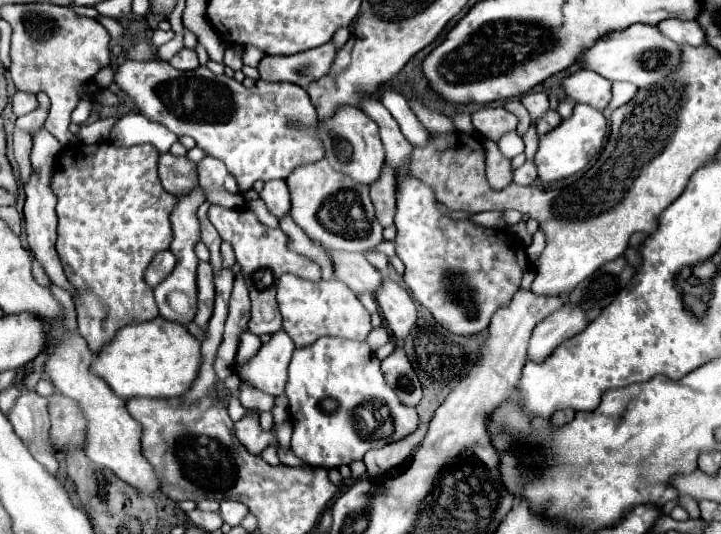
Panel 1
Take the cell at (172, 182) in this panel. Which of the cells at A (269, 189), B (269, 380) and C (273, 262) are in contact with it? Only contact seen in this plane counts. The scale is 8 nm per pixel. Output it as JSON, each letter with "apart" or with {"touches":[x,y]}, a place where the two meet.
{"A":"apart","B":"apart","C":"apart"}

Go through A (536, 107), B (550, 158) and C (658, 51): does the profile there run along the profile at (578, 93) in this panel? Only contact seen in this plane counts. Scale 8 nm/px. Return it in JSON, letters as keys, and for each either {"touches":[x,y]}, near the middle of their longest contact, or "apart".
{"A":"apart","B":{"touches":[591,106]},"C":{"touches":[598,74]}}

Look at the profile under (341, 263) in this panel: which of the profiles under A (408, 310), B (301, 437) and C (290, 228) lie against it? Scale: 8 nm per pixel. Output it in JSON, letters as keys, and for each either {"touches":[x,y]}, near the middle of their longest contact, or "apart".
{"A":{"touches":[380,284]},"B":"apart","C":{"touches":[333,263]}}

